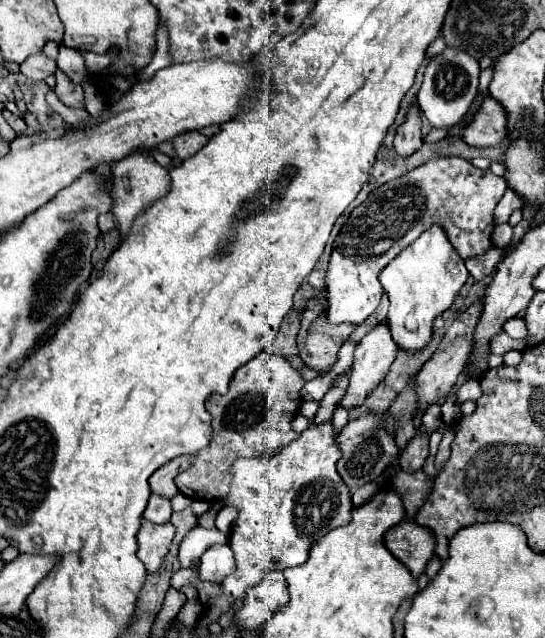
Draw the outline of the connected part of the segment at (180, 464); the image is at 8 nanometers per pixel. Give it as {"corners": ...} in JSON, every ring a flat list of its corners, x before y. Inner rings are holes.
{"corners":[[183,455,183,457,177,457,177,459,171,459,167,465,163,465,161,469,157,469,151,477,149,477,149,485,151,485,151,491,155,495,161,495,165,499,171,499,179,493,177,485,173,483,173,479,185,471,189,467,189,461,191,461,191,455]]}

